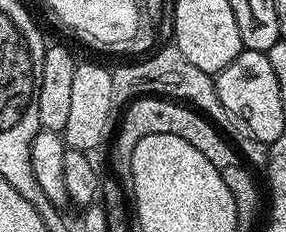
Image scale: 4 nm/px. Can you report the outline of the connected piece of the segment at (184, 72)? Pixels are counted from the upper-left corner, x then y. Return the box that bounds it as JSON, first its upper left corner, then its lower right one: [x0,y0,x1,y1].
[112,47,269,166]

